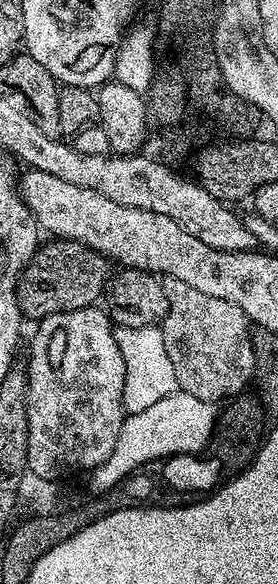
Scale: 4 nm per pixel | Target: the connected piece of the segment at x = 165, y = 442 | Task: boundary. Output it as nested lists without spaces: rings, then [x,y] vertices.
[[[176,390],[161,402],[153,402],[146,410],[132,412],[121,426],[121,434],[117,438],[117,446],[113,454],[104,464],[90,473],[91,492],[98,494],[107,492],[118,480],[125,478],[137,466],[150,460],[177,453],[200,453],[211,442],[217,423],[217,408],[214,403],[193,398],[193,394]]]

